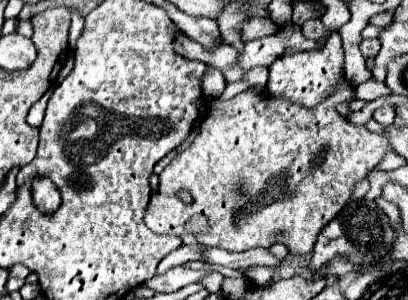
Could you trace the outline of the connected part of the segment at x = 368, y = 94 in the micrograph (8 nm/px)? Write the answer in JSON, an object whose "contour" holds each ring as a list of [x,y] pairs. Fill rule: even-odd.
{"contour":[[[369,79],[365,83],[359,83],[357,87],[353,87],[353,93],[355,93],[357,99],[363,99],[363,101],[379,99],[379,95],[391,95],[391,91],[387,89],[385,83],[377,83],[373,79]]]}

